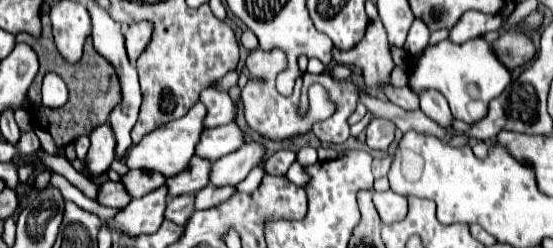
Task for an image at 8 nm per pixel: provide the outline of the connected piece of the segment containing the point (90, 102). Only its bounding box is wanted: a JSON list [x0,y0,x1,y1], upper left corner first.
[18,16,122,148]

